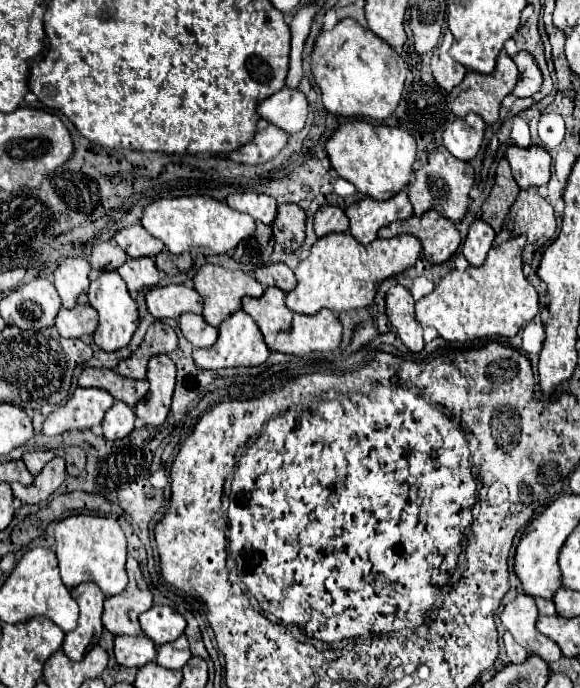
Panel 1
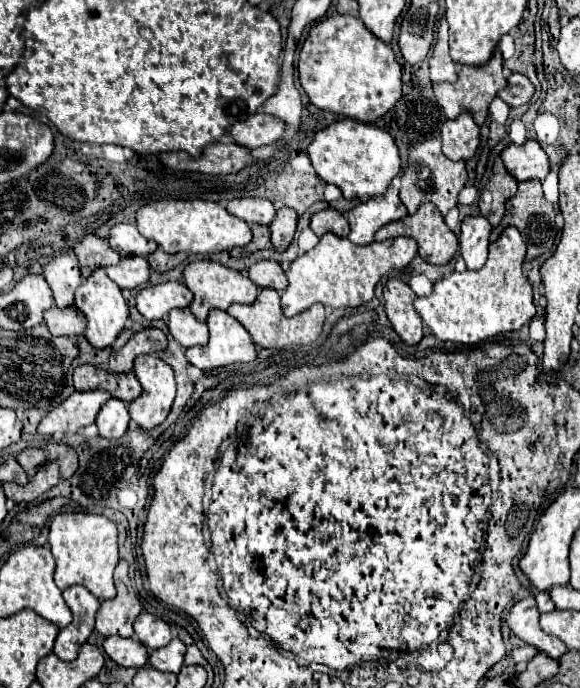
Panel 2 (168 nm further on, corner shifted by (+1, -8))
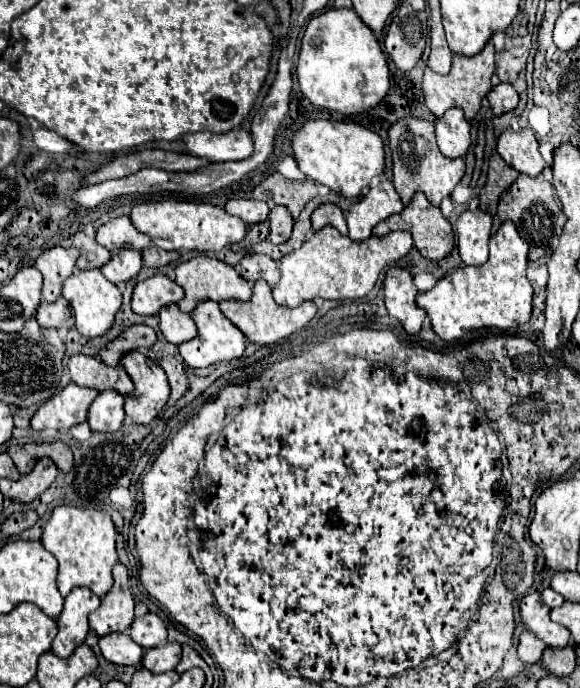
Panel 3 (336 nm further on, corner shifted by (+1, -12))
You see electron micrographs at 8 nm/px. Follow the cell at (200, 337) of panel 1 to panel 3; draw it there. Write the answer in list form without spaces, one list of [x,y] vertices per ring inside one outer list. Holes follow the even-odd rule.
[[[177,304],[165,306],[159,312],[159,328],[167,342],[179,346],[183,342],[189,342],[197,336],[197,326],[191,316],[185,316],[185,312],[179,310]]]

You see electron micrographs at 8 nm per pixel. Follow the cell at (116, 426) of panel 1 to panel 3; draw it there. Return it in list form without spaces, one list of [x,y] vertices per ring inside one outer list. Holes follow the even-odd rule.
[[[113,390],[99,392],[87,416],[91,430],[93,432],[117,432],[123,426],[123,420],[125,420],[123,396]]]

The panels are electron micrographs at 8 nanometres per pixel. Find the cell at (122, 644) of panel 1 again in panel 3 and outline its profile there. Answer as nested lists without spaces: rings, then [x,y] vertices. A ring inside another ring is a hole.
[[[107,634],[99,640],[99,648],[105,660],[121,666],[139,666],[143,648],[135,644],[127,634]]]

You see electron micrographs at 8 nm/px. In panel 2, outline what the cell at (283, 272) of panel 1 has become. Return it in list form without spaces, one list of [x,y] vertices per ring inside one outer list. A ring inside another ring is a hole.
[[[261,260],[253,264],[247,270],[247,274],[259,288],[275,288],[277,292],[283,292],[287,288],[285,272],[281,270],[281,264],[275,260]]]

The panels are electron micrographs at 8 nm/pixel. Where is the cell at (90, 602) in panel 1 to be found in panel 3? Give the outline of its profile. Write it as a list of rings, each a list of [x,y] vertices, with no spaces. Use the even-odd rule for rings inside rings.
[[[73,588],[65,598],[65,608],[57,618],[59,632],[53,640],[51,652],[59,658],[69,658],[77,646],[85,642],[89,632],[87,616],[95,612],[101,604],[101,598],[89,592],[89,588]]]

